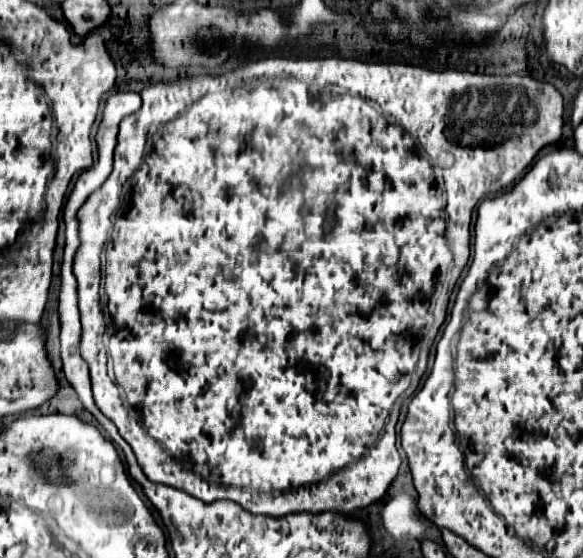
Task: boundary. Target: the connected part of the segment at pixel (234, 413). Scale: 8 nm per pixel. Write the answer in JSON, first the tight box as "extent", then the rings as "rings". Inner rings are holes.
{"extent":[74,57,564,517],"rings":[[[268,57],[268,59],[256,59],[246,63],[246,67],[236,69],[236,73],[224,73],[224,75],[194,75],[194,77],[184,77],[172,83],[156,83],[150,85],[142,91],[142,107],[140,111],[128,115],[120,123],[120,133],[118,133],[118,145],[116,145],[116,155],[114,155],[114,171],[110,173],[108,181],[94,191],[88,201],[82,205],[78,211],[78,231],[80,231],[80,247],[74,257],[74,275],[78,279],[78,297],[80,297],[80,315],[82,315],[82,359],[90,367],[90,381],[92,381],[92,391],[94,391],[94,401],[98,409],[118,427],[118,433],[122,439],[128,441],[132,447],[138,465],[146,473],[146,477],[152,483],[162,483],[168,487],[176,487],[180,491],[186,491],[188,495],[212,503],[218,499],[228,499],[238,503],[242,509],[250,511],[252,515],[270,515],[270,517],[284,517],[290,513],[300,513],[300,511],[344,511],[352,513],[354,509],[366,507],[370,503],[376,503],[384,497],[388,485],[398,473],[400,467],[400,455],[396,447],[397,434],[394,427],[398,422],[401,404],[416,392],[421,378],[427,370],[428,356],[434,337],[446,319],[446,309],[448,309],[448,299],[452,293],[452,287],[456,285],[462,269],[466,267],[468,255],[470,255],[470,215],[474,205],[484,197],[484,195],[494,195],[502,191],[504,187],[512,185],[516,177],[524,173],[524,169],[532,163],[536,153],[550,145],[556,143],[562,137],[562,127],[564,127],[564,99],[558,93],[558,89],[550,83],[540,83],[532,77],[516,77],[516,75],[506,75],[506,77],[490,77],[490,75],[476,75],[476,73],[466,73],[466,71],[430,71],[414,65],[402,65],[402,63],[362,63],[356,59],[340,59],[340,57],[330,57],[330,59],[290,59],[284,57]],[[370,137],[378,141],[378,147],[368,145],[372,143]],[[424,145],[428,147],[444,147],[444,153],[452,157],[452,163],[448,163],[444,169],[424,153]],[[312,155],[320,155],[320,169],[312,165]],[[102,271],[104,271],[104,299],[100,295],[100,285],[102,285]]]}

